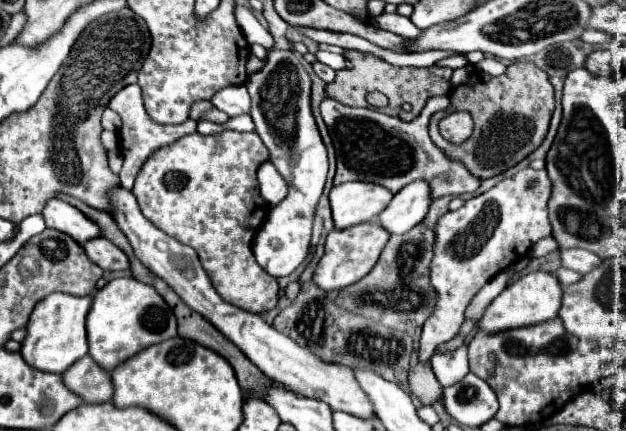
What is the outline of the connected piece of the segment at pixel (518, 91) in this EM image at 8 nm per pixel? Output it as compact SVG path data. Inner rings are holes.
M525 62L509 66L507 72L497 78L475 70L469 82L471 84L459 86L451 94L449 110L435 112L431 116L429 134L431 140L447 154L447 158L463 162L465 168L471 174L475 174L475 178L485 180L505 172L507 168L513 168L543 142L549 128L551 112L555 108L555 100L553 100L553 88L549 84L547 74L535 68L533 64L525 64ZM475 96L483 96L483 98L479 98L477 102ZM451 112L471 112L471 118L475 122L471 138L459 146L445 142L439 134L439 120ZM483 120L485 120L485 132L483 132Z

